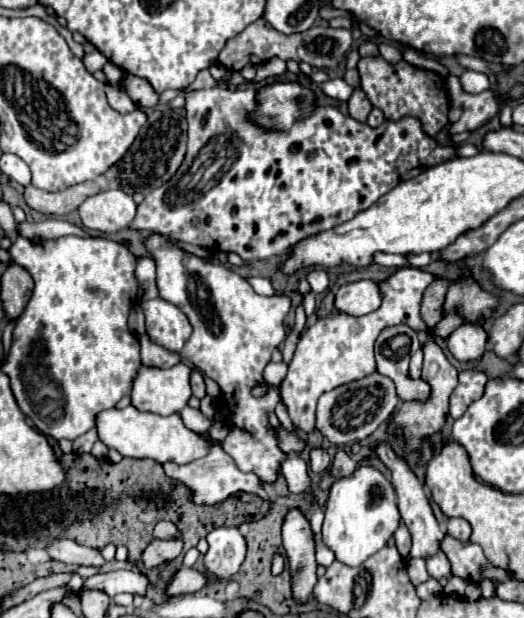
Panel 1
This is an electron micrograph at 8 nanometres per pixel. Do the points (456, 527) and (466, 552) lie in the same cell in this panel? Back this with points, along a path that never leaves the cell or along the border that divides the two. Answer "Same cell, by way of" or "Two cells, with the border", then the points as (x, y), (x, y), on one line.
Two cells, with the border (446, 535), (450, 535), (451, 537), (453, 537), (453, 539), (457, 539), (457, 541), (467, 542)

